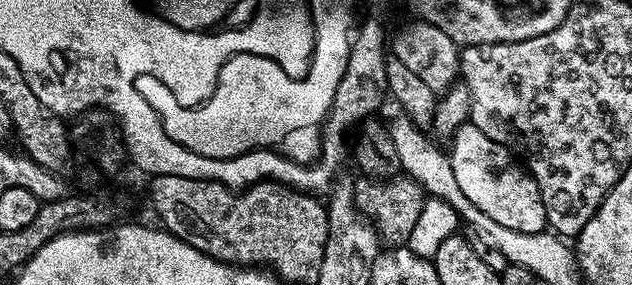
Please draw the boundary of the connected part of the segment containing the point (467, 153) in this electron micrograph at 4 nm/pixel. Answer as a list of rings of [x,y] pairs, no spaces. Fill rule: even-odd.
[[[472,121],[464,123],[451,136],[451,143],[453,151],[448,152],[451,169],[459,188],[476,209],[516,232],[539,234],[546,230],[545,206],[539,185],[509,148],[491,141],[491,137]]]

